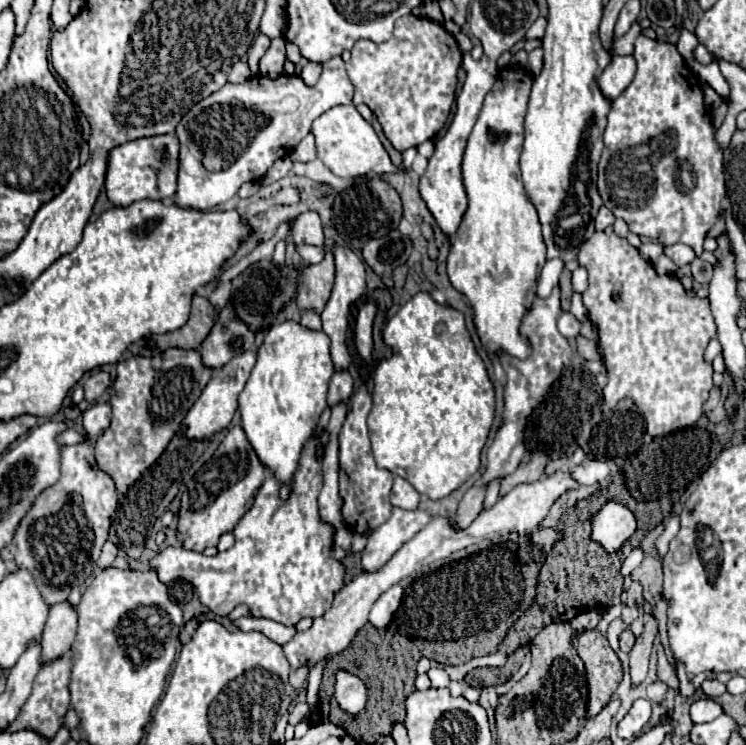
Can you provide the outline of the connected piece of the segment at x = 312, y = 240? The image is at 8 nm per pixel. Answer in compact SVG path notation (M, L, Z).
M314 211L302 213L292 227L292 239L296 245L316 245L322 247L324 245L324 235L322 235L322 221Z

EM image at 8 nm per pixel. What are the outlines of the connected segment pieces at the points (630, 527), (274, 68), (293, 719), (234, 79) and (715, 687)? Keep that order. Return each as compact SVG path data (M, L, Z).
M606 503L594 517L592 517L592 539L604 545L608 553L618 551L624 541L630 539L636 531L636 519L628 507L618 503Z
M276 37L272 39L272 45L268 47L266 55L260 59L260 75L276 79L284 73L284 63L286 63L286 43L284 39Z
M298 703L289 713L289 724L296 726L306 713L308 713L308 705L306 705L306 703Z
M238 61L238 63L232 67L232 71L228 73L228 83L244 83L244 81L248 81L250 77L252 77L252 73L250 73L248 63L246 63L246 61Z
M708 679L708 681L704 681L702 683L702 689L704 689L704 693L708 695L708 697L718 697L718 695L722 695L722 693L726 693L726 685L724 683L720 683L720 681L716 681L716 679Z

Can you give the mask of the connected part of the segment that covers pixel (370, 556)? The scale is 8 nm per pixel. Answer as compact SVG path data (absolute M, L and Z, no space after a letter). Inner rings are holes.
M394 507L390 519L368 537L362 551L362 573L382 569L404 543L408 543L422 527L430 523L430 519L432 517L426 511L406 511Z

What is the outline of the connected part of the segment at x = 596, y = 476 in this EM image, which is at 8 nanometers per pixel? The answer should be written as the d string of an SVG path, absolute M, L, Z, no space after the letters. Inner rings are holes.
M588 459L586 463L574 467L574 471L572 471L574 479L578 479L578 483L582 483L582 485L594 485L594 483L602 481L604 477L608 477L608 473L610 473L608 465L604 461L594 461L594 459Z

